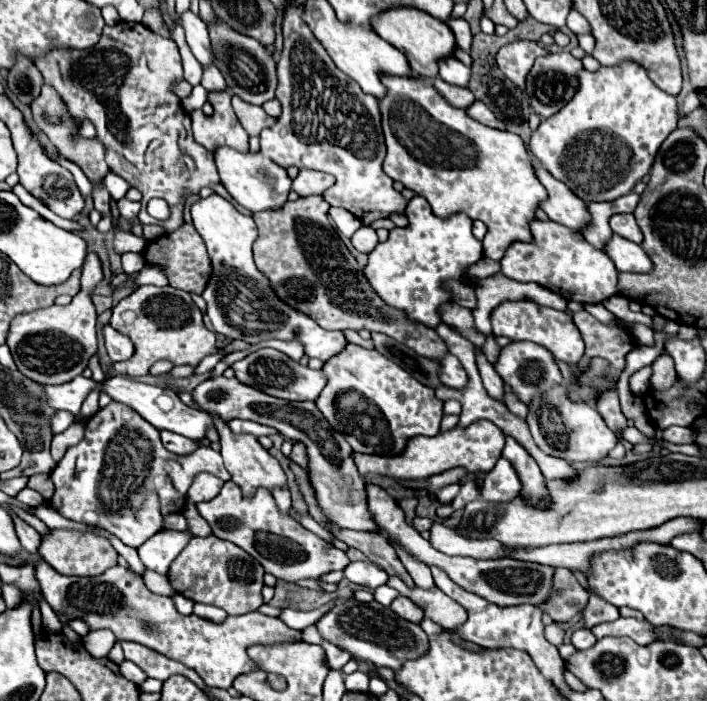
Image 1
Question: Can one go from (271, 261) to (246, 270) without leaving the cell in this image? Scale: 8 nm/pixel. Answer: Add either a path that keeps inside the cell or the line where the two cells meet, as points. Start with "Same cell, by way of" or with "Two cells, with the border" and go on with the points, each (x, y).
Two cells, with the border (258, 237), (253, 245), (253, 259), (258, 270), (262, 271), (263, 275), (267, 276), (267, 279), (270, 279), (274, 290)

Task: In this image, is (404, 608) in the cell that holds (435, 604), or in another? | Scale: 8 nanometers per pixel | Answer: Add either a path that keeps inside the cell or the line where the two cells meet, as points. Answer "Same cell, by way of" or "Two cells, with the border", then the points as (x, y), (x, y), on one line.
Two cells, with the border (399, 595), (405, 596), (407, 599), (410, 599), (412, 602), (414, 602), (416, 606), (419, 606), (421, 609), (423, 609), (425, 617)

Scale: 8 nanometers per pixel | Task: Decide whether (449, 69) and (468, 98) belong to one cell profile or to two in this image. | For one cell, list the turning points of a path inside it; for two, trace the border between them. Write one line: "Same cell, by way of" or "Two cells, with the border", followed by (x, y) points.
Two cells, with the border (437, 77), (440, 77), (442, 80), (444, 80), (444, 82), (447, 82), (448, 84), (453, 84), (454, 86), (464, 88), (468, 87)

